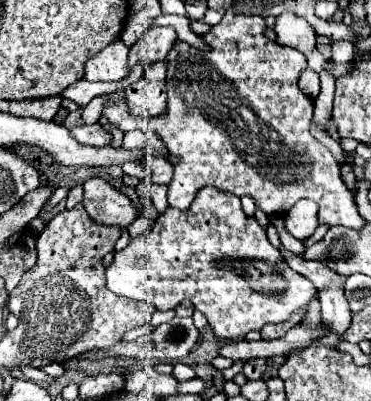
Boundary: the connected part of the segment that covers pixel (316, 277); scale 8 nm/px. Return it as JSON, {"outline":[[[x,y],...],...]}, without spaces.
{"outline":[[[280,247],[280,251],[282,251],[284,259],[288,261],[288,265],[290,265],[294,271],[298,271],[300,275],[308,277],[308,279],[314,283],[316,289],[322,289],[324,285],[334,283],[334,281],[336,281],[336,283],[342,283],[342,281],[344,281],[342,275],[338,275],[338,273],[334,273],[332,269],[324,267],[320,261],[304,261],[302,255],[294,255],[294,253],[286,251],[284,247]]]}

